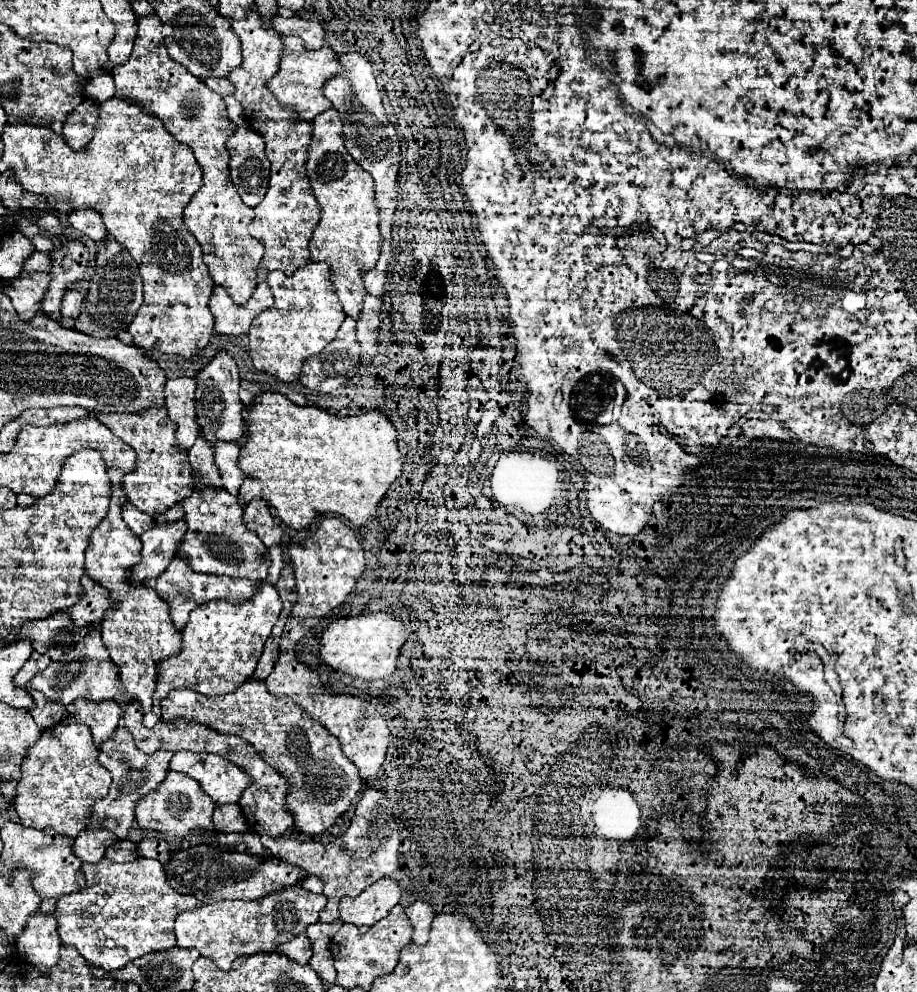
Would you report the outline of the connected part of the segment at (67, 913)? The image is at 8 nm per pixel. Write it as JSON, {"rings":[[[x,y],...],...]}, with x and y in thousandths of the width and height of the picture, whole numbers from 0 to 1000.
{"rings":[[[157,866],[144,870],[124,870],[124,868],[107,868],[107,870],[92,870],[89,878],[94,882],[94,894],[85,900],[76,900],[63,906],[61,910],[61,926],[63,926],[63,941],[68,951],[81,953],[85,961],[103,975],[113,979],[135,977],[137,971],[150,967],[166,959],[179,959],[192,955],[190,945],[190,926],[205,916],[218,914],[218,908],[209,902],[196,902],[190,898],[179,882],[179,874],[170,866]]]}

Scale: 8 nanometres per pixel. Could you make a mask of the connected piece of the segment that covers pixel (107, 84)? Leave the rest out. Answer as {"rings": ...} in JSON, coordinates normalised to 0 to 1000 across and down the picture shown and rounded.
{"rings":[[[116,74],[116,76],[103,78],[100,82],[96,82],[96,86],[94,86],[94,96],[96,96],[100,102],[107,102],[107,104],[124,98],[124,82],[122,82],[122,78]]]}

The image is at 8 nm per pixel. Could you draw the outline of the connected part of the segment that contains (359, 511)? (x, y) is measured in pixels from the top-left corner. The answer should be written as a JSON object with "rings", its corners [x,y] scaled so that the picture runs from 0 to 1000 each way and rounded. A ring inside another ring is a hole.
{"rings":[[[286,396],[270,412],[270,447],[264,451],[260,469],[268,477],[262,505],[288,503],[314,531],[327,535],[356,517],[371,519],[388,531],[401,531],[412,521],[412,509],[425,489],[438,479],[441,463],[434,453],[434,434],[417,414],[366,420],[347,410],[325,410],[305,396]]]}

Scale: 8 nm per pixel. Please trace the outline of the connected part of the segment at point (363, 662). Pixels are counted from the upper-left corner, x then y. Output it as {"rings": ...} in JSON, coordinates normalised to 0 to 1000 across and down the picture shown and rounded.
{"rings":[[[395,618],[388,622],[373,622],[353,634],[349,644],[349,662],[356,670],[386,684],[419,684],[432,676],[432,666],[445,638],[434,622],[427,618]]]}

